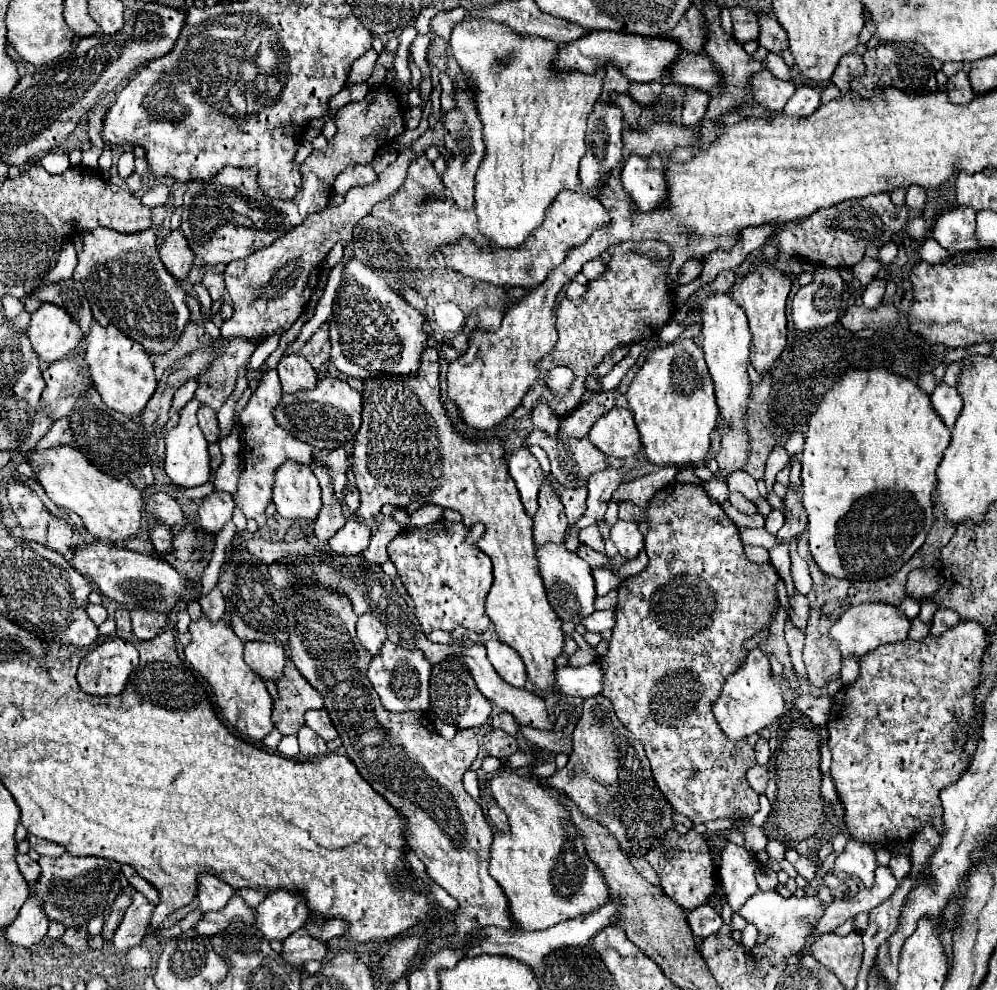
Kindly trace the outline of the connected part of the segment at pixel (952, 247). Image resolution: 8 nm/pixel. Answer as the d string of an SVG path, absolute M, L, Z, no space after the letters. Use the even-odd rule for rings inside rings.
M955 207L939 215L933 227L933 237L951 255L981 249L975 239L975 211L969 207Z

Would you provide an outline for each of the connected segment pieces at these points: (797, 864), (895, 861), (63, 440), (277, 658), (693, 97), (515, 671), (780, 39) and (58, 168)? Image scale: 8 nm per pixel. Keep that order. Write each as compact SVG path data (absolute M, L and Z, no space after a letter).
M787 849L785 859L797 869L797 873L801 877L805 877L805 881L813 881L815 879L815 875L817 875L817 863L815 861L811 861L811 859L795 853L795 849Z
M895 855L895 857L891 857L889 869L891 869L891 873L895 875L895 879L899 883L905 879L905 873L909 873L909 865L911 865L911 861L909 861L907 855Z
M57 419L51 429L41 437L41 441L37 443L37 447L33 449L33 453L37 453L39 449L49 449L49 447L55 447L55 445L69 445L73 439L73 433L69 429L69 421L67 419Z
M247 641L243 659L259 677L275 681L277 677L281 677L281 669L287 661L287 655L277 643Z
M687 89L687 95L683 99L683 125L695 127L699 123L699 119L703 117L707 103L709 103L709 93L697 91L697 89Z
M491 639L485 643L487 649L487 659L491 661L491 665L495 667L495 671L513 687L523 687L527 681L525 675L525 665L521 661L521 657L505 643Z
M759 13L759 23L761 23L761 33L759 33L759 45L763 45L771 53L781 53L789 49L789 37L785 29L779 25L775 15L765 15Z
M47 153L41 159L41 165L51 174L62 174L70 167L69 157L63 153Z

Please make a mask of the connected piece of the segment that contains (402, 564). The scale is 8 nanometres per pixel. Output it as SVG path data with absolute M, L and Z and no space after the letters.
M435 521L423 529L403 529L389 543L389 559L395 563L397 573L415 603L415 615L425 633L435 629L453 631L459 625L475 633L485 633L489 629L491 621L485 615L485 597L493 583L493 571L489 557L475 545L484 531L482 523L469 530L463 523Z

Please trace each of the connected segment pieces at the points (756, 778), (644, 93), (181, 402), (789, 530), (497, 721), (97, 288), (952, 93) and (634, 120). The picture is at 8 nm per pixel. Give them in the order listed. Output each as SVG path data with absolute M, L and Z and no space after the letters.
M767 765L751 767L747 771L747 781L757 793L765 793L765 787L767 787L767 781L769 781L769 767Z
M661 81L631 83L631 87L629 87L629 95L631 95L639 105L649 105L661 91L663 91Z
M189 379L185 381L177 391L175 391L175 397L173 397L173 407L177 411L181 411L185 407L187 401L191 401L195 397L195 391L197 391L197 379Z
M801 485L787 487L785 493L785 525L779 531L779 539L795 539L807 531L807 513L801 503Z
M507 711L495 715L493 721L491 721L491 725L497 727L497 729L503 729L503 731L509 733L509 735L517 735L517 731L519 731L519 723L517 723L517 719L515 719L511 713L507 713Z
M95 229L83 233L83 251L77 255L79 263L75 279L85 281L87 301L93 319L103 327L115 325L133 341L139 341L149 357L167 353L177 345L177 337L189 323L187 295L181 283L169 275L159 259L155 245L155 229L141 233L113 233L113 229Z
M957 71L955 75L951 75L949 81L947 81L947 85L945 85L945 89L947 89L951 101L959 103L959 105L969 103L973 99L973 95L975 95L973 89L971 89L967 71Z
M615 95L615 101L613 101L613 103L623 111L623 119L625 119L633 129L641 129L641 127L639 127L641 107L639 107L629 95Z

